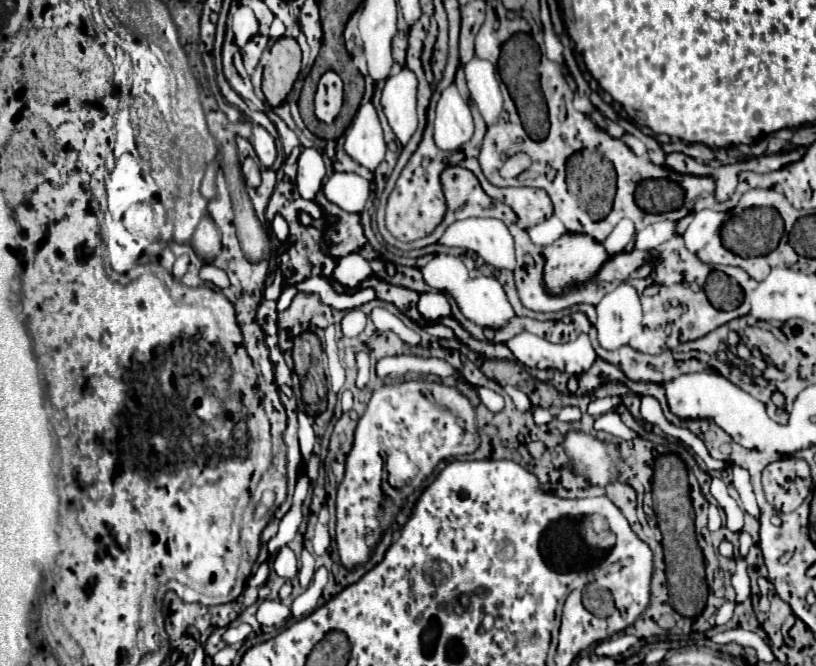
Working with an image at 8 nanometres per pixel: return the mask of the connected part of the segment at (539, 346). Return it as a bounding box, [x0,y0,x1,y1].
[508,332,598,376]

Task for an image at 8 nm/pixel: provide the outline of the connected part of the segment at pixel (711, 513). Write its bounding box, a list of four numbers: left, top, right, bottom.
[708,504,722,531]

